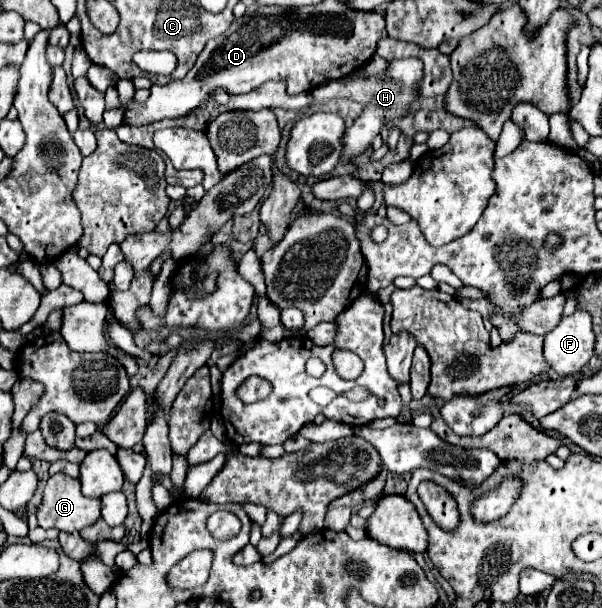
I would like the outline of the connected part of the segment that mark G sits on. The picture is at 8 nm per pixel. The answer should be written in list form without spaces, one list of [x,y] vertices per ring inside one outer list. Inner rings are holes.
[[[54,474],[48,478],[48,484],[44,488],[44,498],[38,506],[38,524],[42,528],[56,528],[60,532],[74,532],[82,530],[86,526],[92,526],[100,518],[100,500],[98,498],[86,498],[80,490],[80,480],[68,476],[68,474]]]

